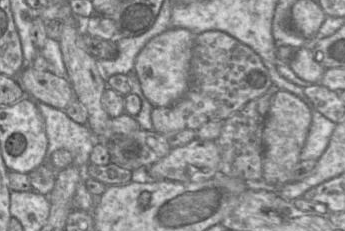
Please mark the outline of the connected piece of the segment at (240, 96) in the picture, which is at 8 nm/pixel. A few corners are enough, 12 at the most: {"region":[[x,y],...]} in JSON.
{"region":[[225,32],[194,40],[188,91],[152,110],[165,135],[225,121],[273,86]]}

